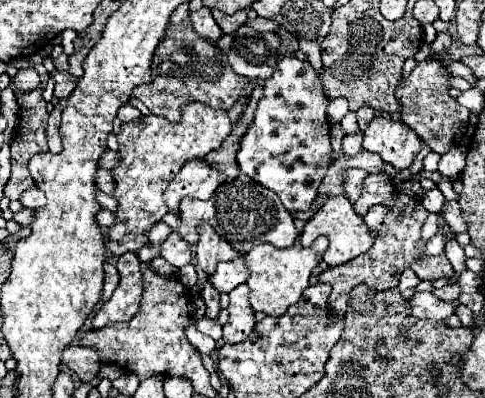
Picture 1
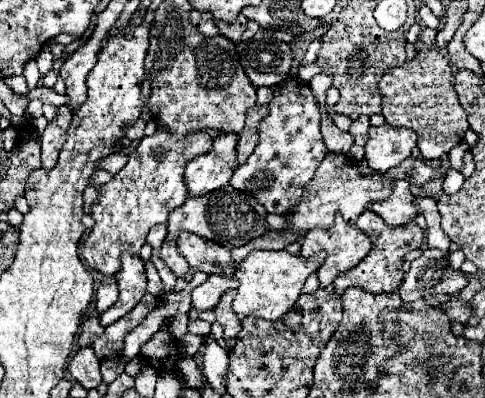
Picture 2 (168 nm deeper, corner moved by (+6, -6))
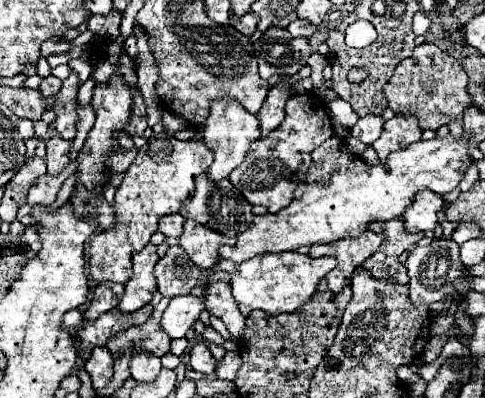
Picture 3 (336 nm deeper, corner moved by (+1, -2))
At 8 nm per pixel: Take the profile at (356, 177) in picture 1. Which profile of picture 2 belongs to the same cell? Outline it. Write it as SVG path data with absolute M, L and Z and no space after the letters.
M328 152L328 156L322 160L322 164L318 166L312 182L308 182L304 186L304 196L300 200L300 204L290 212L292 220L290 220L290 226L292 230L300 232L300 234L306 234L308 230L312 228L328 228L332 226L332 220L334 220L334 212L342 212L344 214L344 220L354 224L356 218L366 210L366 206L370 202L376 202L376 200L384 200L388 194L390 194L390 188L394 184L394 180L398 178L406 178L410 184L416 184L416 186L422 186L424 182L436 178L440 174L440 170L436 168L430 168L426 164L422 164L418 158L406 158L398 168L392 168L390 172L386 172L384 176L382 174L372 174L372 176L362 176L360 174L360 168L354 160L350 160L348 156L342 156L342 154L332 154Z

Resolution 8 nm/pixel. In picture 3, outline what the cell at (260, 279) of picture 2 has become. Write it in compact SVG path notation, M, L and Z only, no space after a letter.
M279 252L279 254L261 254L253 256L241 264L231 260L221 260L215 264L215 270L225 270L231 274L231 288L237 304L249 308L259 308L271 316L289 314L301 308L311 300L317 290L317 284L329 270L337 266L335 258L311 258L299 252Z

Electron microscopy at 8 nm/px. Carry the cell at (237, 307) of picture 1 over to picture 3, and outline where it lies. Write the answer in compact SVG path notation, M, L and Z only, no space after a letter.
M211 282L205 288L205 306L207 312L227 326L231 332L231 340L239 342L245 334L245 316L239 312L237 302L233 300L231 288L227 282Z

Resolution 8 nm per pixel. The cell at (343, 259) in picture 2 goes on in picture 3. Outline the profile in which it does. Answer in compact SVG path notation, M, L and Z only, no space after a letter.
M365 230L359 238L343 238L331 244L315 244L309 250L309 256L321 258L321 256L335 256L337 268L331 270L325 278L329 282L329 290L341 292L345 286L349 286L349 280L353 278L353 272L381 246L383 236L375 234L371 230Z

